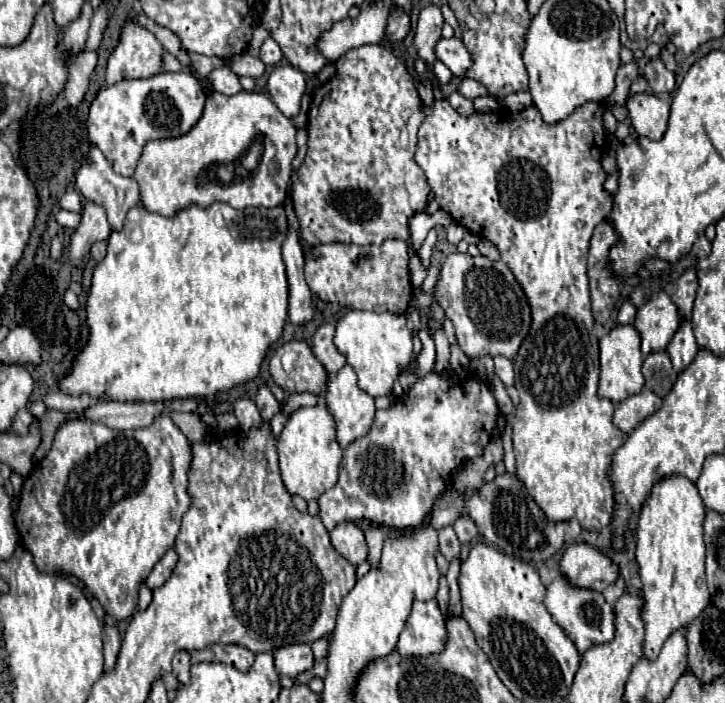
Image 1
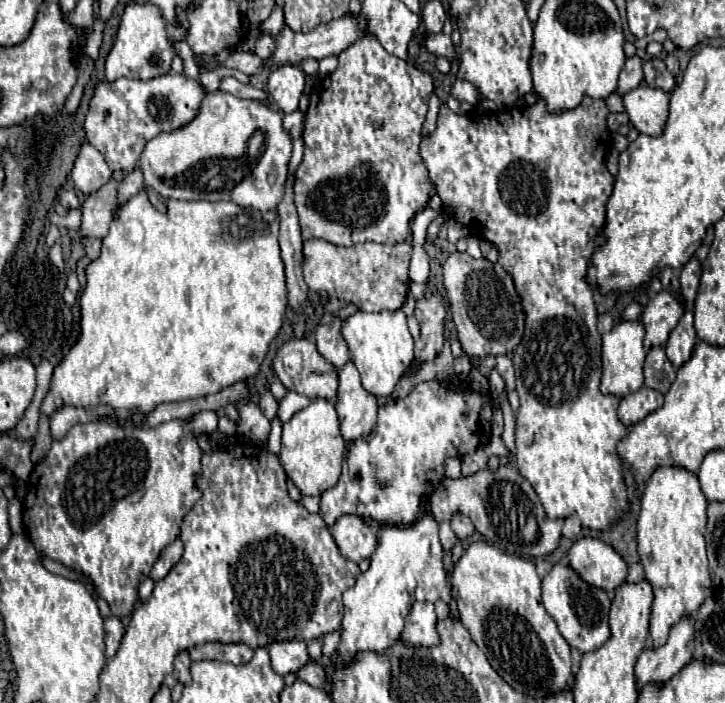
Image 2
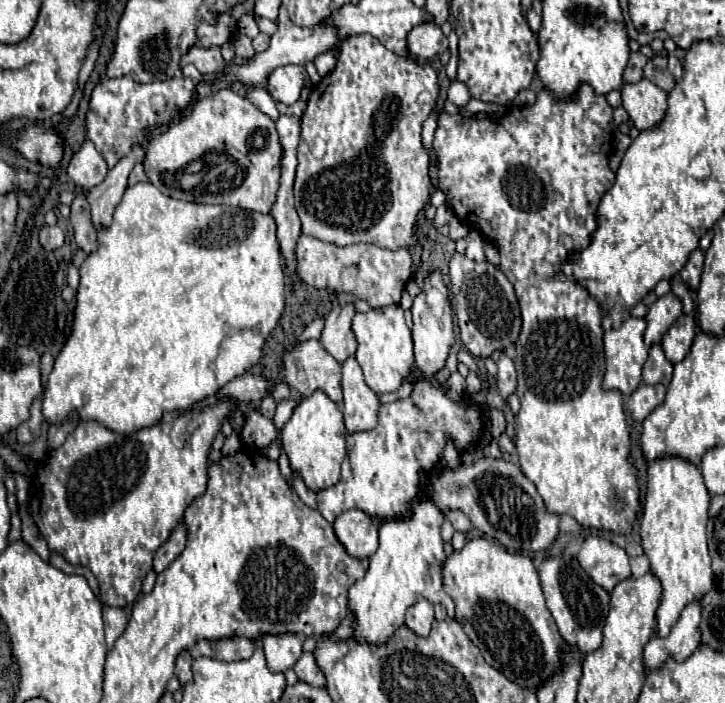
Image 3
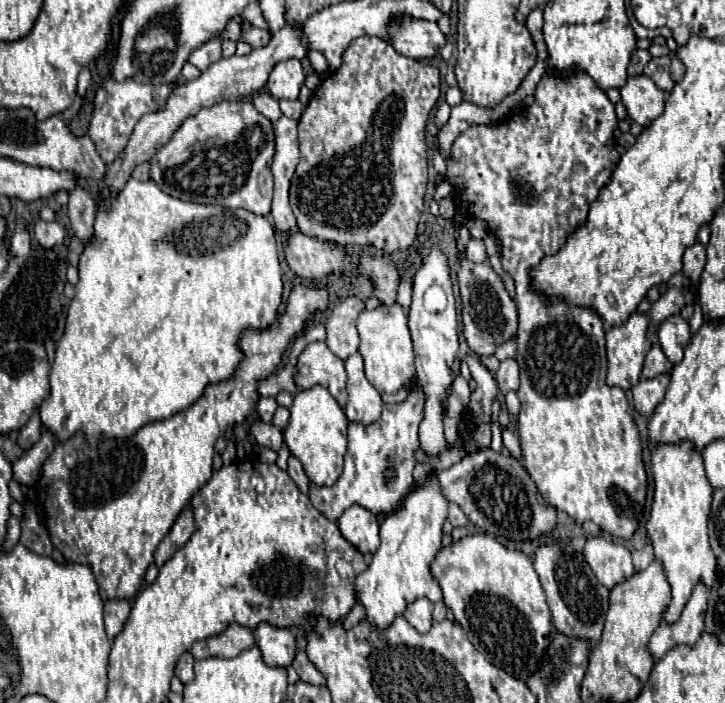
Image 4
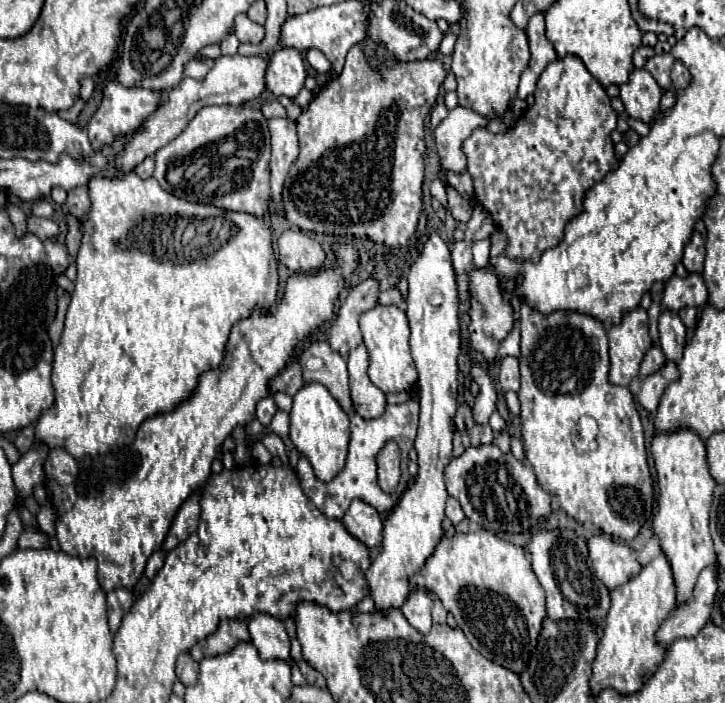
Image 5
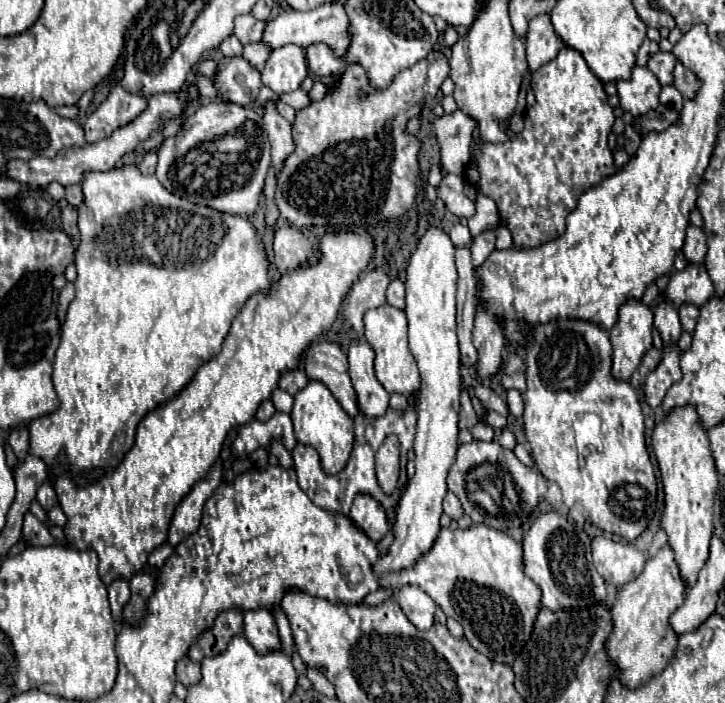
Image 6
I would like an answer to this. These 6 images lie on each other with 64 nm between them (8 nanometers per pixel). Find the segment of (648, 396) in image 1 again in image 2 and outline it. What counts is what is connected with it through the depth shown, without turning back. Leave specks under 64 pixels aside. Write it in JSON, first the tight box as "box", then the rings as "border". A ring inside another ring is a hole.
{"box":[618,388,664,424],"border":[[[640,388],[638,392],[624,396],[620,400],[620,408],[618,408],[618,416],[624,424],[634,424],[640,422],[642,418],[646,418],[650,412],[654,412],[658,406],[662,406],[664,396],[660,394],[660,404],[658,404],[658,392],[652,388]]]}

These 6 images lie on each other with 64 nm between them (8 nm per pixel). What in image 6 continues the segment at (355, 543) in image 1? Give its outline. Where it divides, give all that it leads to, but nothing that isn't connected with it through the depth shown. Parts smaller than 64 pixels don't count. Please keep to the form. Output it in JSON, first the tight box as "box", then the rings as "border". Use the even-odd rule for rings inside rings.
{"box":[350,494,390,542],"border":[[[358,494],[350,508],[350,518],[356,522],[358,528],[362,528],[376,542],[380,542],[390,530],[386,510],[374,496]]]}

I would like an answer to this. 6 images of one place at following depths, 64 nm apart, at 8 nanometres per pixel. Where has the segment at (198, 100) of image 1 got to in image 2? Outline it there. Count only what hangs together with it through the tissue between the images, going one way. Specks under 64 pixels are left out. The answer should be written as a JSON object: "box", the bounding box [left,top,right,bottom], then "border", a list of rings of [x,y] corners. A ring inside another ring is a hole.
{"box":[86,74,204,172],"border":[[[164,74],[148,82],[130,78],[100,82],[86,114],[86,138],[106,158],[110,170],[132,172],[144,150],[144,144],[160,132],[170,132],[188,124],[198,114],[202,96],[204,88],[200,82],[184,74]]]}

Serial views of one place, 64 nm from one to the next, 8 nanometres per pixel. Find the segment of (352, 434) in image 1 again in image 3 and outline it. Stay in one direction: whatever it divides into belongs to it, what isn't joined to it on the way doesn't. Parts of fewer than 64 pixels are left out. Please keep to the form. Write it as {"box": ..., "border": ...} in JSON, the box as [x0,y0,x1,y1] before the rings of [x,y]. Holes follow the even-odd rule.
{"box":[342,356,380,432],"border":[[[354,356],[342,364],[342,390],[344,390],[344,422],[348,432],[372,430],[378,422],[380,400],[378,394],[368,388],[362,376],[362,368]]]}

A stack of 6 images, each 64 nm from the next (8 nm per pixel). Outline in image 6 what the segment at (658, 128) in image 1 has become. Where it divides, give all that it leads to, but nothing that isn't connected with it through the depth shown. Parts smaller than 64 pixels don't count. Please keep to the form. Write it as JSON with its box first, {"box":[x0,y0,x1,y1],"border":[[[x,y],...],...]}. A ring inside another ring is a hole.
{"box":[616,66,662,116],"border":[[[634,66],[630,80],[618,80],[616,88],[620,108],[632,116],[640,116],[658,106],[658,94],[662,86],[648,68]]]}

